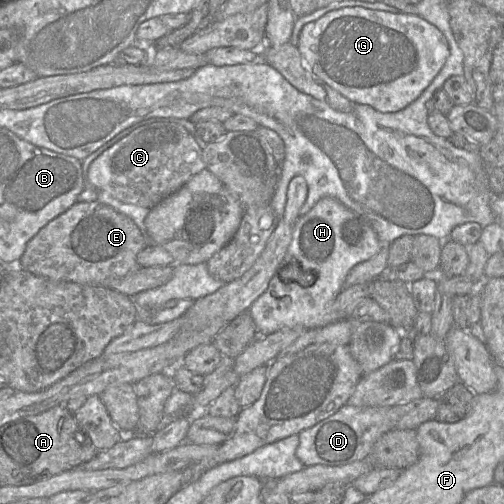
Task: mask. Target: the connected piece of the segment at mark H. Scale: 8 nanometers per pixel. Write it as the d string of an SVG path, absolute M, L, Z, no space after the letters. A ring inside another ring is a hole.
M331 197L320 199L307 214L300 216L296 221L292 240L282 262L270 280L266 291L253 302L248 310L258 334L266 336L287 328L311 330L338 321L338 313L333 310L333 304L343 289L347 274L357 264L374 257L383 245L388 244L381 244L373 228L340 201ZM293 261L299 265L299 279L306 283L312 282L312 285L302 286L299 282L285 282L281 279L281 271Z

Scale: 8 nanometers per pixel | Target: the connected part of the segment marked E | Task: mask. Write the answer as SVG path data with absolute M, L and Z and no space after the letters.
M97 200L78 202L47 223L29 240L16 265L52 281L104 287L111 280L122 278L137 270L137 255L147 244L148 239L126 215Z

